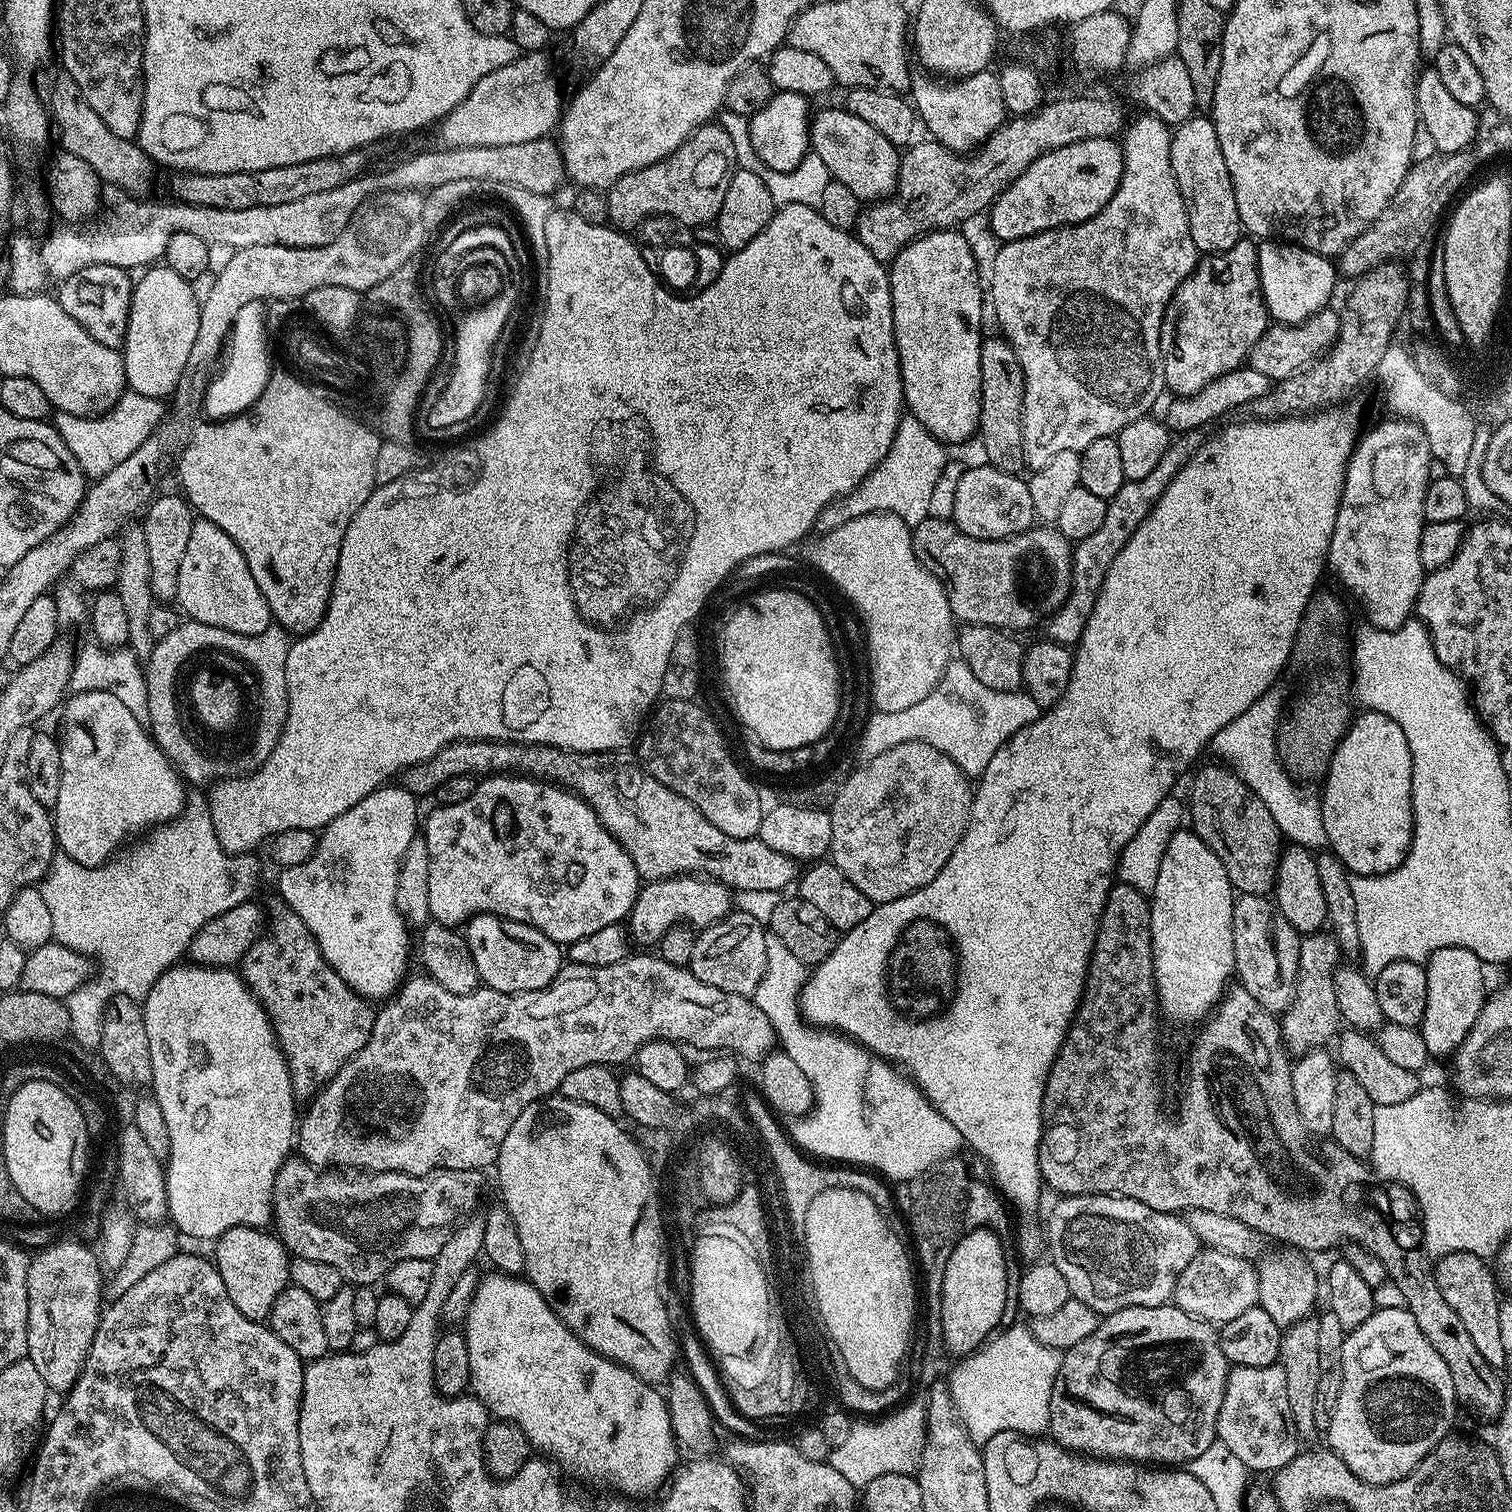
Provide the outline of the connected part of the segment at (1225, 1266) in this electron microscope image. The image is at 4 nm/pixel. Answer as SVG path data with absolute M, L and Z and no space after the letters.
M1204 1248L1182 1270L1176 1288L1172 1292L1175 1307L1197 1320L1207 1320L1213 1326L1230 1322L1230 1318L1238 1318L1238 1314L1246 1314L1246 1310L1257 1307L1258 1277L1256 1269L1247 1260L1234 1258L1234 1254L1226 1254L1222 1250Z

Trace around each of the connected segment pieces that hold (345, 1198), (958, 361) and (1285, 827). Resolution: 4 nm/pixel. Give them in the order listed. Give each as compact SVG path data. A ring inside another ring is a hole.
M289 1158L284 1161L284 1165L278 1170L272 1191L274 1230L293 1257L314 1258L314 1262L330 1262L330 1266L334 1266L334 1270L342 1273L345 1281L352 1286L372 1286L377 1283L375 1280L383 1281L387 1277L388 1271L406 1258L431 1260L433 1256L438 1254L438 1250L442 1250L442 1246L446 1246L448 1235L453 1232L458 1221L467 1217L475 1209L472 1207L479 1202L480 1195L484 1192L485 1173L465 1168L438 1168L435 1172L427 1172L425 1176L411 1176L405 1172L369 1172L367 1170L324 1171L328 1170L321 1170L317 1165L303 1158Z
M941 230L916 237L892 259L888 273L904 402L910 415L945 446L960 444L977 435L982 398L980 323L984 320L984 308L986 312L986 292L980 289L980 268L972 244L960 232L963 231Z
M1276 686L1269 688L1262 698L1258 698L1258 702L1254 702L1254 706L1250 706L1250 710L1246 710L1246 714L1238 714L1234 722L1226 722L1226 726L1214 734L1210 748L1216 751L1217 761L1236 772L1248 789L1259 800L1266 802L1270 818L1274 818L1281 837L1288 844L1297 844L1309 850L1324 850L1328 848L1328 839L1317 801L1313 797L1311 800L1300 789L1303 787L1285 770L1276 752L1276 729L1285 707L1284 696L1278 689Z

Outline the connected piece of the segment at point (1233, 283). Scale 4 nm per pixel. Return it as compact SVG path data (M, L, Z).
M1241 238L1237 244L1230 246L1230 250L1222 250L1205 255L1203 259L1196 265L1196 269L1184 279L1178 286L1174 297L1174 316L1176 312L1176 324L1172 322L1165 323L1164 329L1160 331L1160 350L1164 354L1164 383L1169 393L1176 396L1189 396L1198 390L1202 390L1202 386L1206 386L1210 382L1214 382L1214 378L1218 378L1222 374L1226 374L1241 367L1247 361L1250 350L1254 346L1254 342L1258 342L1258 338L1262 338L1264 331L1270 327L1270 317L1268 315L1268 307L1264 305L1264 295L1260 289L1260 271L1258 270L1258 254L1256 253L1257 245L1251 239Z

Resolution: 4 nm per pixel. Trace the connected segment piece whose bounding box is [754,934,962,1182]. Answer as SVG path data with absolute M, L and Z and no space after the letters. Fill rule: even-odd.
M769 934L766 938L766 974L762 974L762 982L758 982L754 999L758 1010L762 1010L762 1014L766 1014L766 1018L770 1018L770 1026L776 1031L776 1039L782 1047L782 1051L790 1054L790 1058L794 1058L795 1064L802 1069L802 1074L806 1074L806 1078L810 1078L810 1086L816 1095L814 1110L806 1116L791 1121L790 1135L796 1141L796 1147L824 1162L843 1162L848 1166L863 1166L865 1169L879 1174L889 1181L904 1180L903 1182L910 1182L928 1168L936 1168L943 1160L953 1159L959 1153L956 1151L962 1148L962 1141L958 1130L954 1130L954 1125L925 1098L924 1093L916 1087L915 1083L899 1067L893 1066L883 1056L877 1056L875 1052L871 1052L863 1044L858 1044L855 1040L835 1030L821 1030L805 1021L800 1011L800 989L803 988L804 982L808 979L809 975L809 969L805 964L798 958L794 958L794 954L790 954L790 950L786 950L782 938Z

